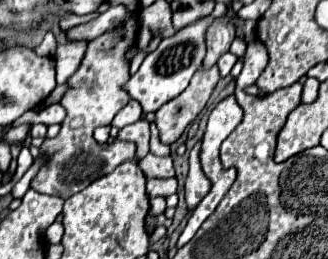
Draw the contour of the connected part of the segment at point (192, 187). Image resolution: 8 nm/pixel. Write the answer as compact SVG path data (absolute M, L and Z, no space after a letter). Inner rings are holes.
M201 142L195 144L195 148L191 150L191 170L189 170L189 176L187 176L187 184L185 184L185 198L187 198L187 206L189 210L195 208L201 198L209 192L211 188L211 182L209 178L205 176L203 168L201 168L201 160L199 160L199 152L201 152Z

